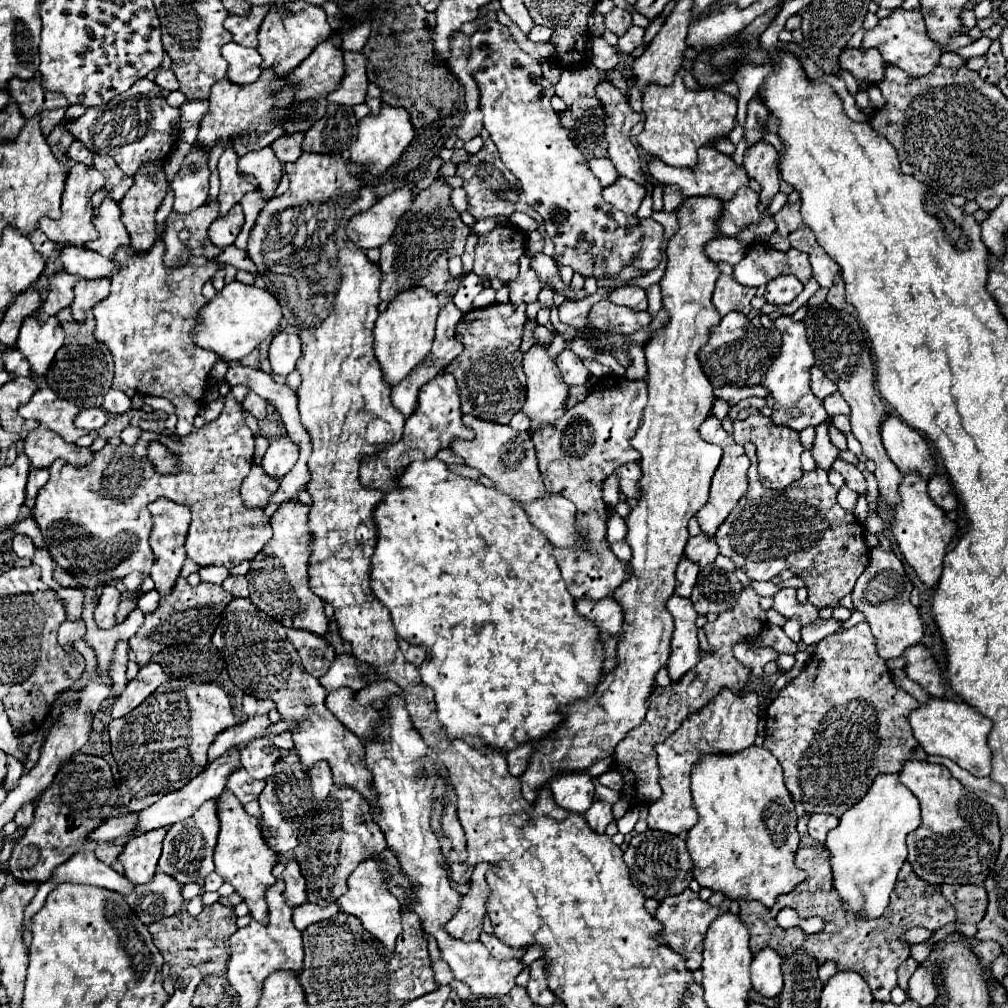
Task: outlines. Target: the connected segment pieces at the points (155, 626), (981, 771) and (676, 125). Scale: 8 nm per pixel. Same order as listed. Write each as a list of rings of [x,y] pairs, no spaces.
[[[179,578],[173,592],[169,596],[163,596],[159,600],[159,606],[155,612],[145,614],[145,622],[139,628],[139,632],[129,640],[131,650],[135,652],[135,658],[141,666],[145,666],[153,654],[161,652],[167,646],[173,644],[209,644],[219,618],[221,618],[221,610],[233,600],[233,596],[229,592],[223,590],[223,586],[219,584],[209,584],[209,582],[201,582],[199,586],[191,588],[187,584],[185,578]]]
[[[931,698],[919,710],[911,712],[909,722],[911,722],[915,738],[925,748],[927,754],[951,758],[955,764],[959,764],[961,768],[965,768],[977,778],[991,774],[991,748],[987,744],[987,736],[993,724],[989,718],[979,714],[973,706],[965,702]]]
[[[681,76],[671,86],[651,84],[643,94],[643,114],[647,116],[637,142],[651,156],[671,166],[691,168],[697,164],[697,150],[719,136],[727,136],[737,126],[737,100],[721,90],[689,90]]]

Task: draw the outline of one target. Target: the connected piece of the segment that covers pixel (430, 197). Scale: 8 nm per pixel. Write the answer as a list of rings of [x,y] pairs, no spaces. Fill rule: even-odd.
[[[437,178],[429,188],[421,190],[409,212],[399,220],[393,236],[379,248],[381,258],[377,268],[381,270],[381,304],[379,312],[383,312],[399,292],[405,292],[413,286],[423,286],[429,292],[443,292],[449,282],[447,262],[453,256],[461,256],[465,252],[465,242],[471,230],[461,222],[459,212],[453,208],[449,200],[451,188],[443,184],[443,178]],[[389,284],[389,286],[385,286]]]

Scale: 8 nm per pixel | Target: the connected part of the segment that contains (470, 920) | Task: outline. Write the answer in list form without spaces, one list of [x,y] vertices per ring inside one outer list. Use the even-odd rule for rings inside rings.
[[[479,864],[473,870],[469,892],[461,898],[457,912],[443,928],[451,938],[465,940],[465,942],[479,940],[479,934],[483,932],[483,918],[487,914],[487,908],[485,908],[485,872],[487,870],[491,870],[489,864]]]

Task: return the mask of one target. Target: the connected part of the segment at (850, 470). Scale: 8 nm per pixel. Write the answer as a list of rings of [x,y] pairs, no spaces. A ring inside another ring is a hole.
[[[837,458],[837,460],[833,462],[831,468],[833,468],[835,472],[839,472],[839,474],[845,478],[847,488],[851,488],[853,492],[857,492],[859,496],[867,496],[867,484],[865,484],[865,478],[863,478],[863,474],[861,474],[853,464],[849,464],[849,462]]]

